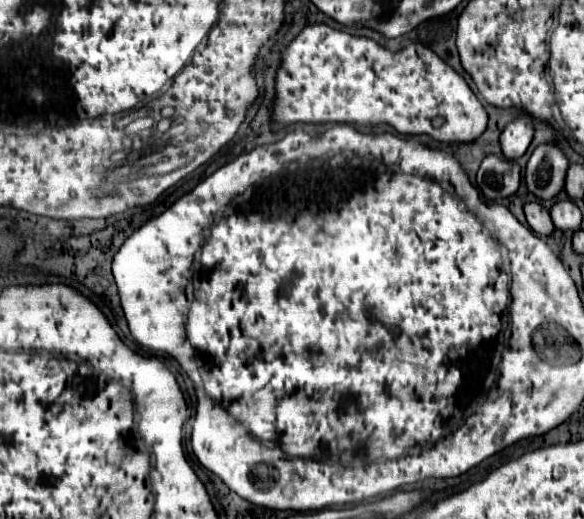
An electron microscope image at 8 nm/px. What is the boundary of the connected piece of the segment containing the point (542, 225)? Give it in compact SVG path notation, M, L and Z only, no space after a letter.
M530 201L524 205L524 213L526 213L526 221L528 225L538 233L538 235L552 235L554 233L554 225L550 219L550 213L538 203L538 201Z

